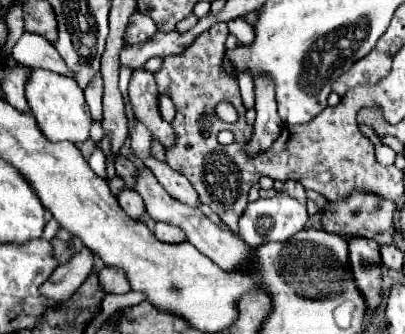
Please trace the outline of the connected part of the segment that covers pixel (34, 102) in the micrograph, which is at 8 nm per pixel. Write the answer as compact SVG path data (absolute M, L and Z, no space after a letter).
M34 68L30 70L30 76L26 80L26 100L40 130L48 140L52 142L68 140L78 144L90 138L90 124L92 124L90 110L84 100L84 92L80 90L80 86L76 86L74 78Z

